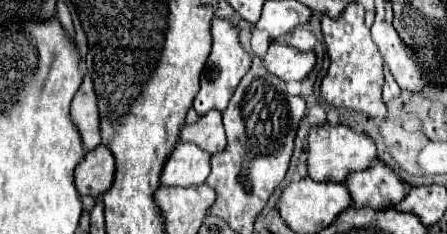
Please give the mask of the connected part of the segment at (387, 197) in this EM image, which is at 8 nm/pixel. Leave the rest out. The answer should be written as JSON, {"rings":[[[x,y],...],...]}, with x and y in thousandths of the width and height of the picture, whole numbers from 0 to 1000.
{"rings":[[[846,679],[823,722],[783,739],[770,791],[787,842],[792,885],[832,893],[872,893],[913,816],[904,774]]]}

